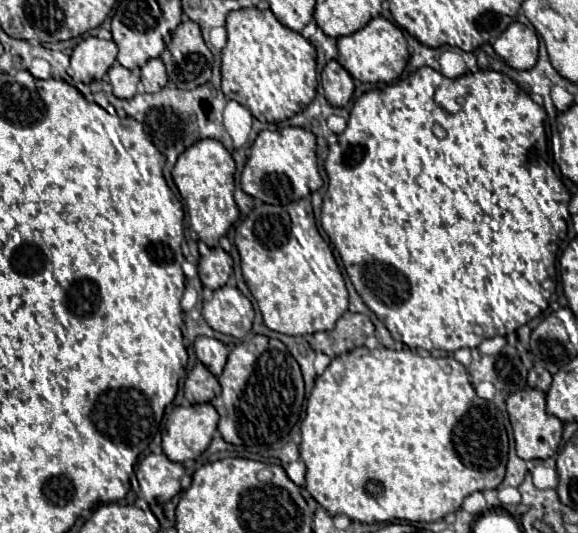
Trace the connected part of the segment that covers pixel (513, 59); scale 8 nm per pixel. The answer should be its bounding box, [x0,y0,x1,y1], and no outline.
[494,22,538,70]

